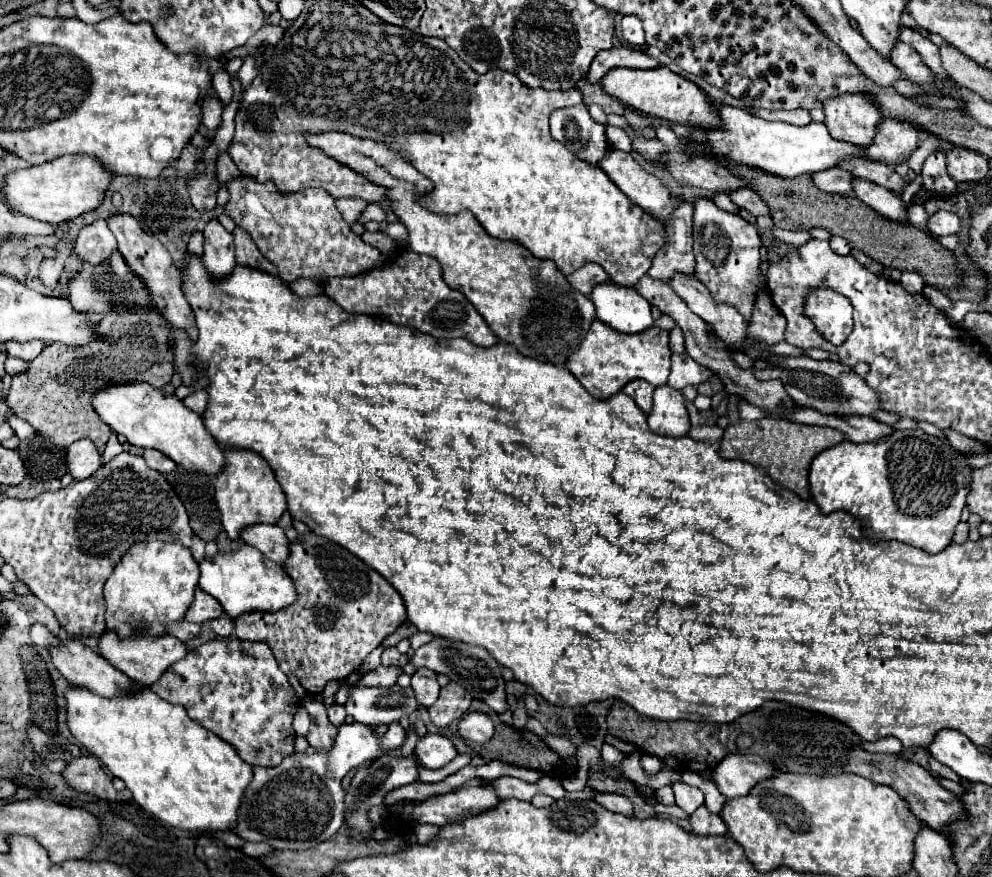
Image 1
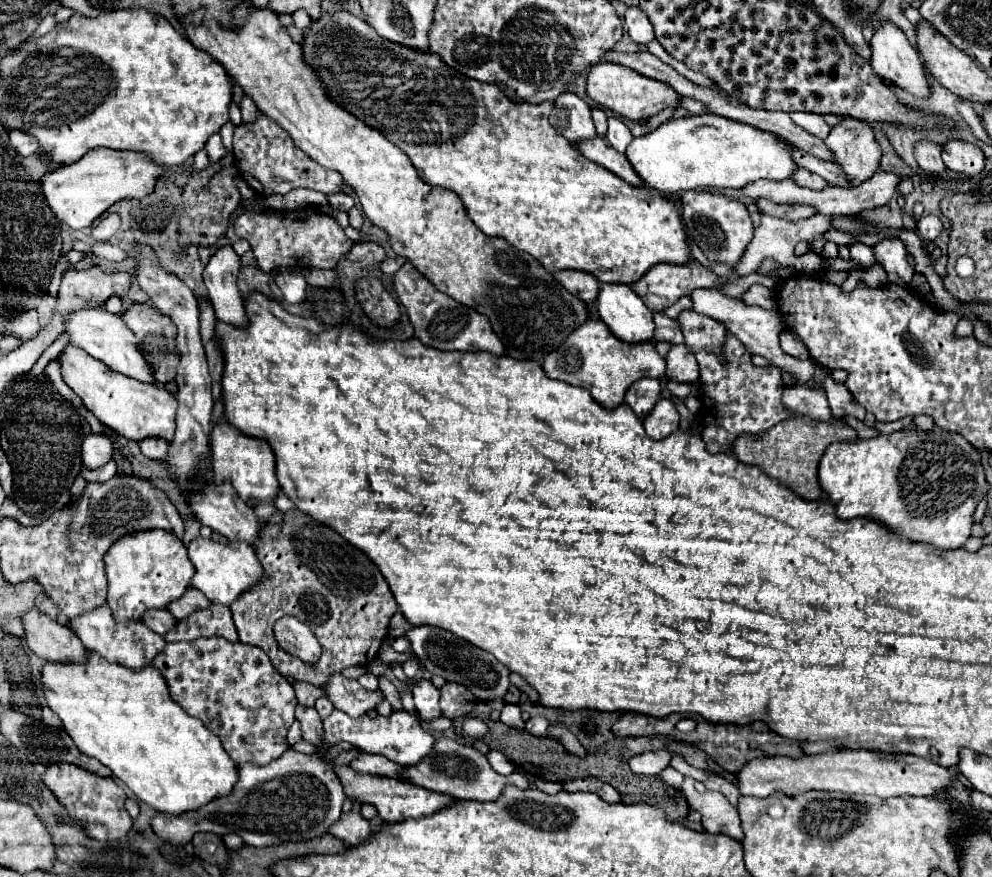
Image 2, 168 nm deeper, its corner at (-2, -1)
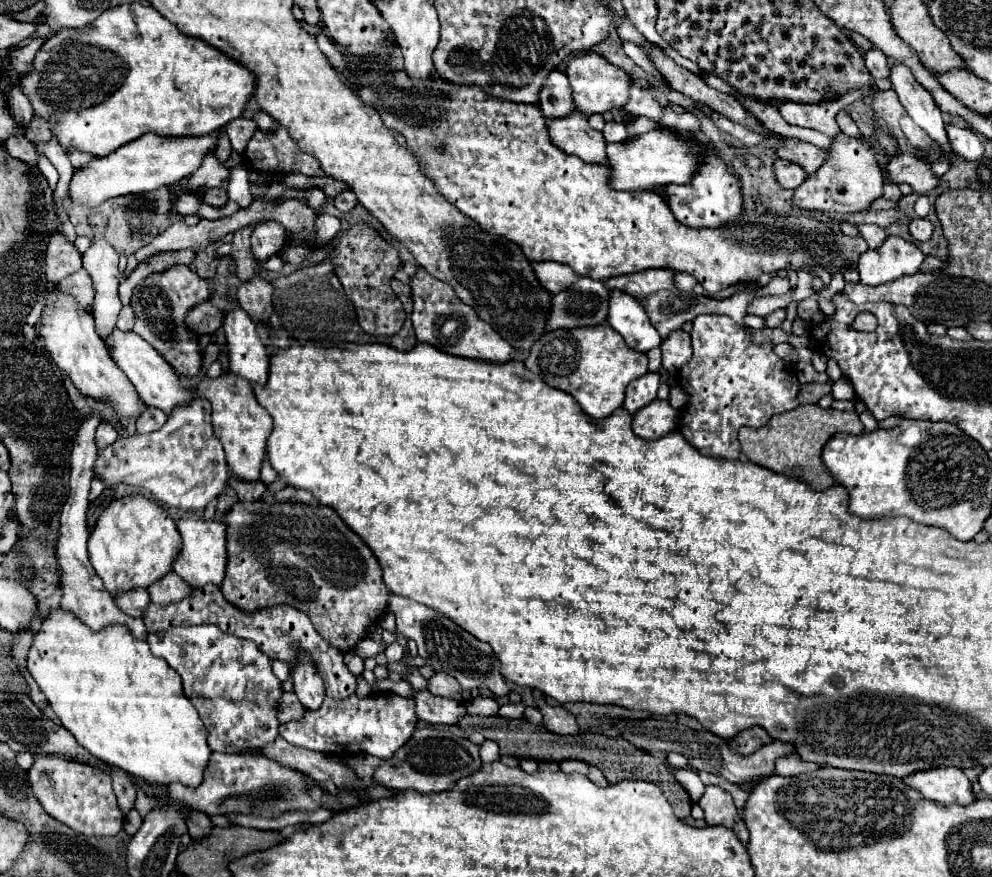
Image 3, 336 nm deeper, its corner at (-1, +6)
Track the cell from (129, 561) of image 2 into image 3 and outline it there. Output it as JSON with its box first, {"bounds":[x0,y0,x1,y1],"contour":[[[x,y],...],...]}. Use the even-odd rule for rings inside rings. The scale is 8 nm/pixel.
{"bounds":[89,496,181,598],"contour":[[[125,496],[113,500],[99,516],[89,538],[89,558],[101,576],[105,590],[115,598],[135,588],[149,588],[171,572],[173,560],[181,550],[181,536],[167,514],[155,500],[143,496]]]}

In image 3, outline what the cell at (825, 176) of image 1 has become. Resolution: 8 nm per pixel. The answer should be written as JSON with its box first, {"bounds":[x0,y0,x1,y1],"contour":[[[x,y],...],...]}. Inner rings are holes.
{"bounds":[775,160,807,190],"contour":[[[775,160],[775,176],[777,176],[779,184],[789,190],[795,190],[807,178],[805,170],[789,160]]]}

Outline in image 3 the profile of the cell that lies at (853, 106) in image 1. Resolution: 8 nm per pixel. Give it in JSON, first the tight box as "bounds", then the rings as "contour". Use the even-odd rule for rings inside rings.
{"bounds":[793,132,883,214],"contour":[[[839,132],[827,150],[823,166],[815,174],[807,176],[799,188],[795,188],[793,204],[803,210],[847,214],[867,210],[869,204],[879,196],[883,196],[883,172],[869,142],[863,136],[853,138]]]}

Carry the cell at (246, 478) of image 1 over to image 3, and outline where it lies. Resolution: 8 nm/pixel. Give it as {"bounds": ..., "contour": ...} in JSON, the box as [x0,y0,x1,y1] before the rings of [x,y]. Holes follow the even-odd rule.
{"bounds":[197,374,273,482],"contour":[[[221,374],[219,378],[203,378],[197,392],[205,396],[213,406],[213,434],[223,444],[227,464],[231,472],[247,482],[261,478],[261,464],[267,456],[267,440],[273,430],[271,414],[259,406],[255,394],[245,378],[237,374]]]}

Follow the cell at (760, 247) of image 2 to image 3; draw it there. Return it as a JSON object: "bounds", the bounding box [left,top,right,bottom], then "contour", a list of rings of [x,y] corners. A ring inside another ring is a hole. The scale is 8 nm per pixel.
{"bounds":[675,272,697,290],"contour":[[[677,272],[675,274],[675,286],[679,288],[679,290],[693,290],[693,286],[697,284],[697,278],[695,276],[691,276],[691,274],[681,274],[681,272]]]}

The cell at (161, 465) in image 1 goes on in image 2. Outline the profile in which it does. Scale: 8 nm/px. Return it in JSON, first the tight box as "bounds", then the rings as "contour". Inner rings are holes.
{"bounds":[140,437,168,461],"contour":[[[150,437],[150,439],[142,439],[140,449],[142,449],[142,453],[144,453],[148,459],[158,459],[158,461],[162,461],[162,459],[166,457],[168,443],[166,443],[166,439]]]}

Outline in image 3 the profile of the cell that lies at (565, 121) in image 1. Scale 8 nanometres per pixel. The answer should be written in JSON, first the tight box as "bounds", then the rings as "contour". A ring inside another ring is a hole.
{"bounds":[539,69,575,120],"contour":[[[559,69],[553,70],[545,80],[545,88],[541,88],[539,96],[539,106],[543,114],[553,120],[553,118],[565,118],[575,112],[573,106],[573,94],[569,88],[569,79]]]}

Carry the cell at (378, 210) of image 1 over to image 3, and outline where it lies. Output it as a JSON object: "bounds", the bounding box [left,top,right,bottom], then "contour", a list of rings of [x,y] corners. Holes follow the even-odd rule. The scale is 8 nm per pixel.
{"bounds":[333,190,357,212],"contour":[[[345,190],[345,192],[341,192],[335,200],[333,200],[333,204],[335,204],[335,208],[339,210],[339,212],[351,212],[353,208],[355,208],[355,204],[357,204],[357,198],[353,196],[353,192],[351,190]]]}

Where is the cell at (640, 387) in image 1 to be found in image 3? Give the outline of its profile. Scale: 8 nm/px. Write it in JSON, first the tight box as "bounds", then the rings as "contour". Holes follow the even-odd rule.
{"bounds":[625,372,659,414],"contour":[[[647,372],[645,376],[633,380],[629,386],[627,386],[627,392],[625,392],[625,408],[635,414],[637,410],[641,410],[643,406],[647,406],[649,402],[653,402],[657,398],[657,388],[659,388],[659,372]]]}

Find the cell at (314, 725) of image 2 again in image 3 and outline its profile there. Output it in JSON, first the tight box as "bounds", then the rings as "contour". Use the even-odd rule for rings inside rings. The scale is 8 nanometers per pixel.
{"bounds":[281,692,305,722],"contour":[[[293,692],[283,694],[281,698],[281,722],[289,722],[289,720],[301,720],[305,716],[305,706],[299,704],[297,696]]]}

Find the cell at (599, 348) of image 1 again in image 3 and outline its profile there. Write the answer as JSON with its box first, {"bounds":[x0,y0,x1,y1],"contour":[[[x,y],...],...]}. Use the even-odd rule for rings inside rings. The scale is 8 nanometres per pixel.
{"bounds":[525,324,647,418],"contour":[[[607,324],[571,330],[557,328],[533,344],[525,366],[537,372],[549,386],[569,392],[589,416],[605,418],[623,404],[627,384],[647,372],[647,354],[629,348]]]}

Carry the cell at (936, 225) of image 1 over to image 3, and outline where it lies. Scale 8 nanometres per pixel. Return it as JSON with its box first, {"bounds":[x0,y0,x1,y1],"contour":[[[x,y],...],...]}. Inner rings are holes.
{"bounds":[909,218,933,242],"contour":[[[915,218],[915,220],[911,220],[911,224],[909,224],[909,232],[913,234],[915,240],[925,242],[925,240],[929,240],[931,234],[933,234],[933,222],[927,220],[927,218]]]}

